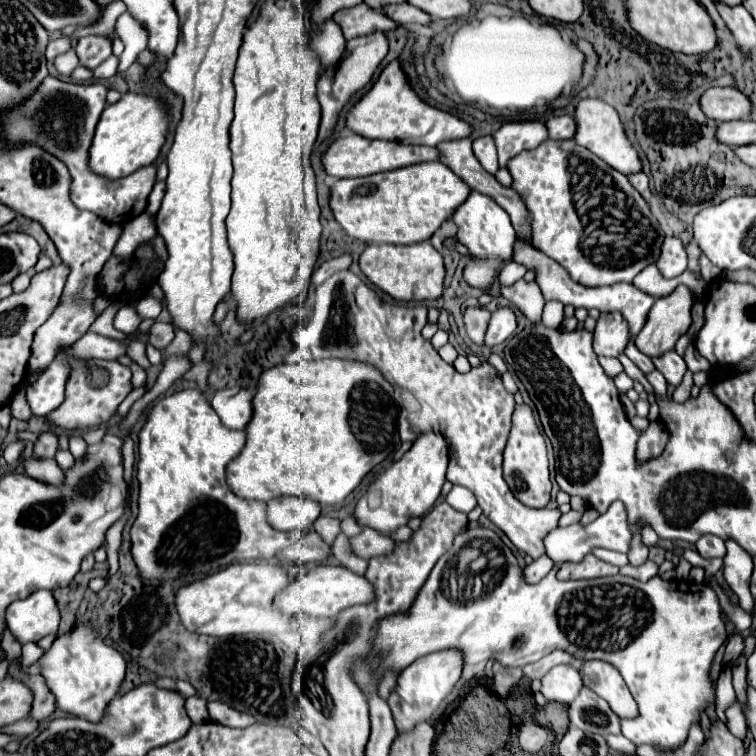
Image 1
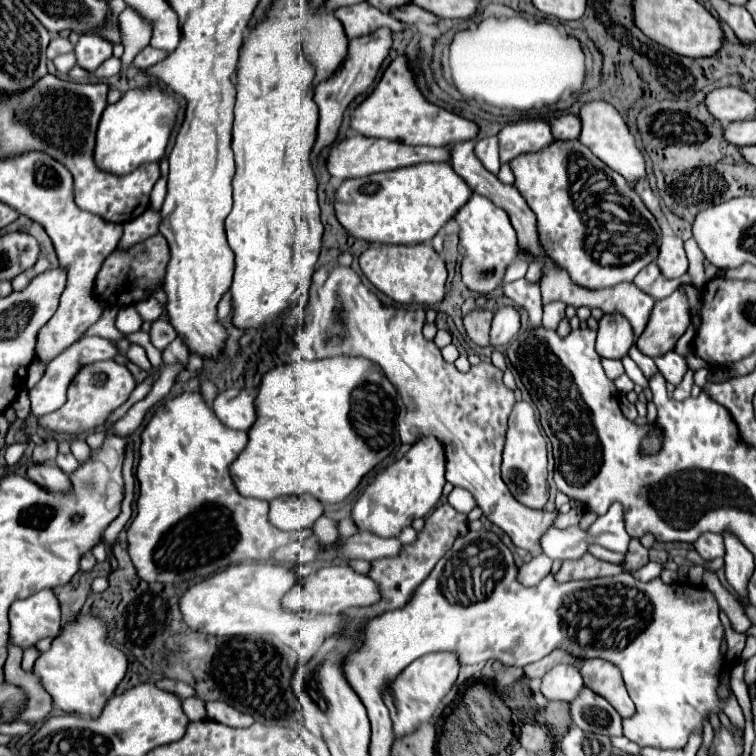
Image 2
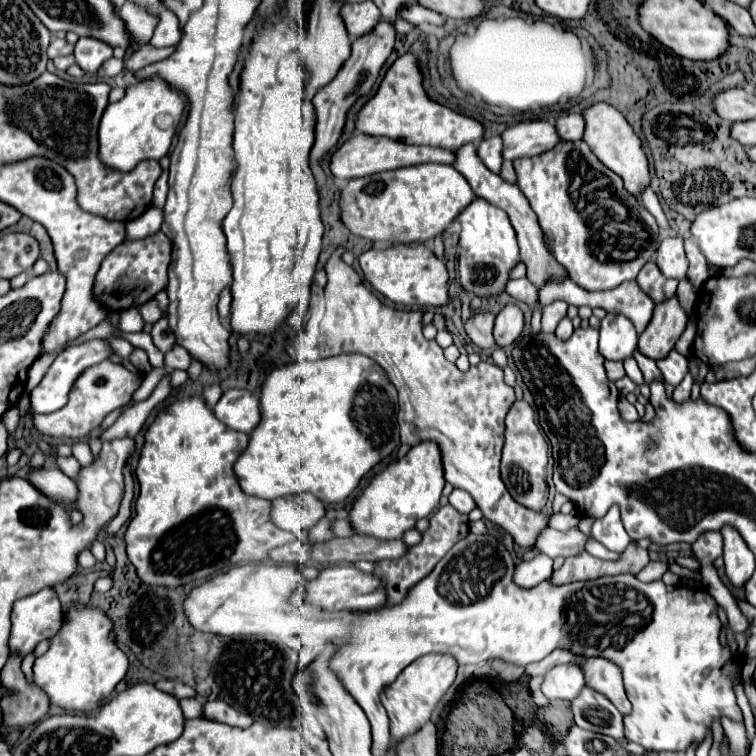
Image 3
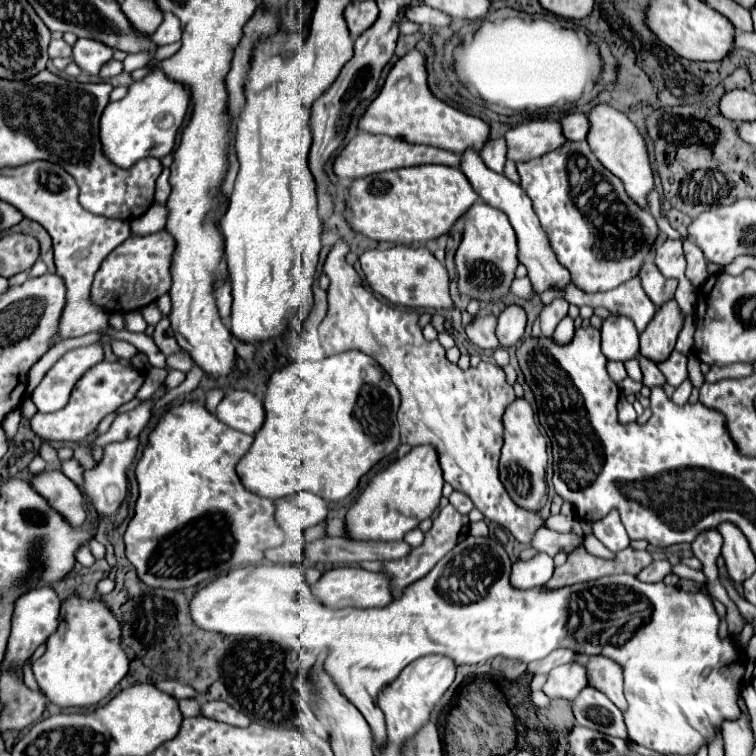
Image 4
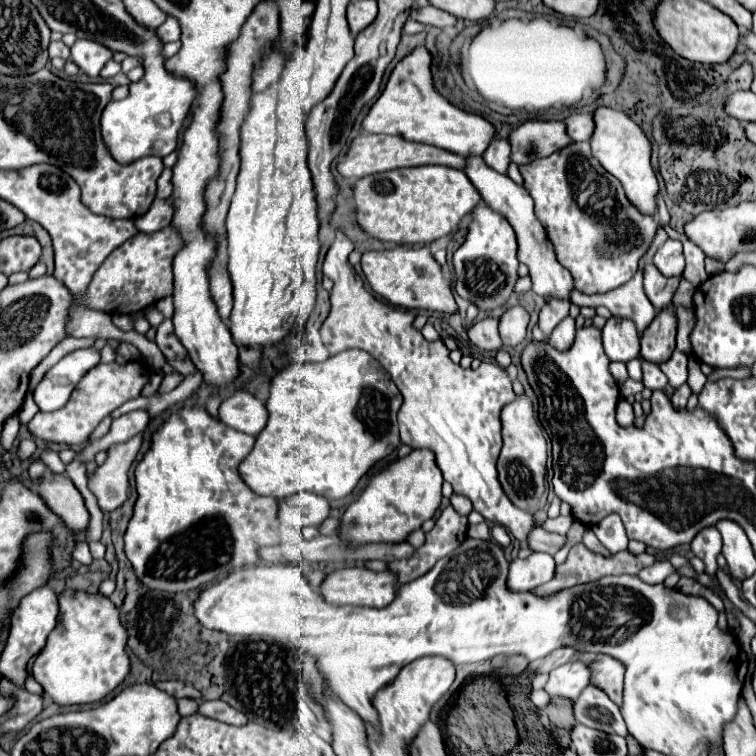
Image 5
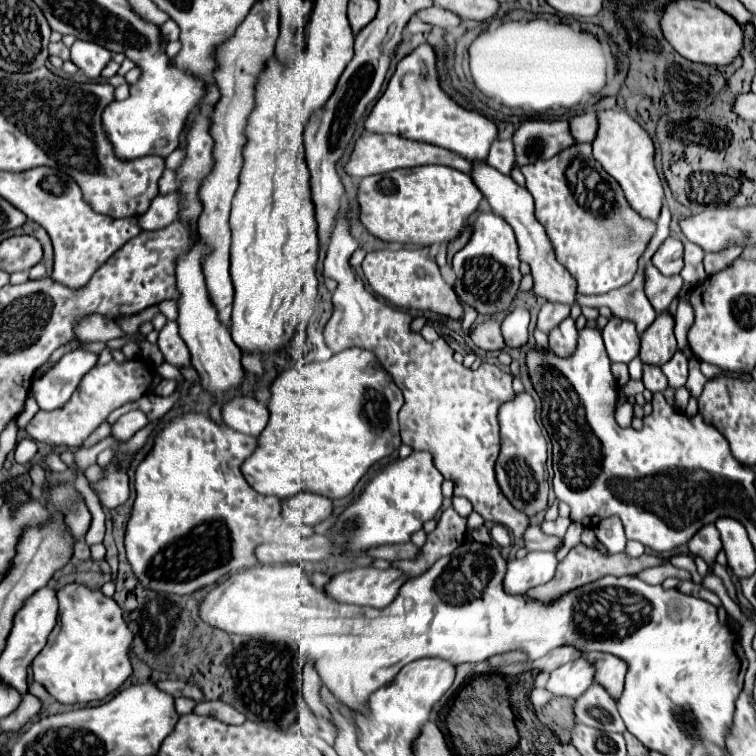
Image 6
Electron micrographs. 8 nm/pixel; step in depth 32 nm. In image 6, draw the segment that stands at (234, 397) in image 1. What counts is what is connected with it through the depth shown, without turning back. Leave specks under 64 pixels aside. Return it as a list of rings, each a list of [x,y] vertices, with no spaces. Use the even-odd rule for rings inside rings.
[[[234,398],[228,404],[224,404],[222,418],[236,432],[260,436],[268,422],[268,408],[254,398]]]

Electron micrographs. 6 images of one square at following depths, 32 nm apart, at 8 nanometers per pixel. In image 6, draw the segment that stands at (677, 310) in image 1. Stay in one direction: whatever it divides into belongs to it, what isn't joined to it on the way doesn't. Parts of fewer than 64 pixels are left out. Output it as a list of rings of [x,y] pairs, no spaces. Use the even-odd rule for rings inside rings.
[[[668,312],[656,316],[652,326],[640,336],[640,360],[650,366],[664,366],[678,350],[674,338],[674,318]]]

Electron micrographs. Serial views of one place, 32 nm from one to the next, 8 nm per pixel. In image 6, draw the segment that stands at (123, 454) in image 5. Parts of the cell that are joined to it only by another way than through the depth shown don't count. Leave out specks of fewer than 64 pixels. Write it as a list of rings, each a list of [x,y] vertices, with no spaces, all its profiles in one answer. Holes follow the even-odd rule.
[[[110,472],[102,482],[102,506],[118,508],[128,500],[128,476],[124,472]]]

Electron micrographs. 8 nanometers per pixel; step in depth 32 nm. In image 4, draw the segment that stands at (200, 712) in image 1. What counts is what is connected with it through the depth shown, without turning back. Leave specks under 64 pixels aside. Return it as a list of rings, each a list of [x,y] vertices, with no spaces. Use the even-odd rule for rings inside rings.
[[[180,700],[180,712],[182,716],[198,716],[200,714],[200,702],[198,700]]]

